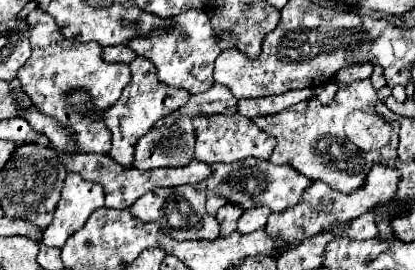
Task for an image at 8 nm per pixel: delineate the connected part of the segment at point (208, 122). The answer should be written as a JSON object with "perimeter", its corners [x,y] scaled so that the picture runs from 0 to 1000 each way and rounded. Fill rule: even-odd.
{"perimeter":[[[576,419],[566,426],[508,426],[508,433],[475,433],[465,448],[470,493],[475,493],[475,530],[470,530],[470,589],[489,604],[561,604],[581,596],[586,581],[619,581],[648,596],[667,522],[658,500],[629,485],[605,441],[581,433]]]}

